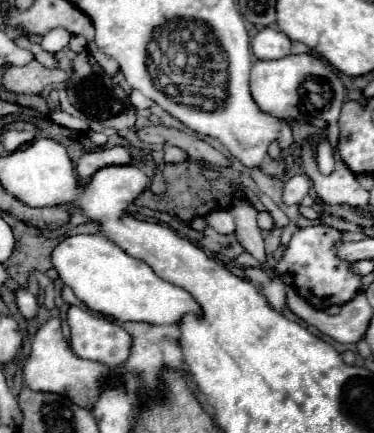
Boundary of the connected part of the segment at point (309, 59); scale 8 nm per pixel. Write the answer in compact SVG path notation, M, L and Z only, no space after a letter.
M313 54L285 56L279 60L257 60L251 68L251 96L261 112L277 118L283 124L293 124L293 122L309 124L311 118L315 114L319 114L319 110L323 110L325 106L307 106L307 104L303 106L303 102L299 98L299 88L307 78L325 78L327 82L331 82L331 88L325 90L327 108L333 100L335 100L335 104L341 106L341 98L335 98L335 96L345 96L345 88L337 76L337 70L333 66L329 66L329 62L325 62L323 58L313 56Z

